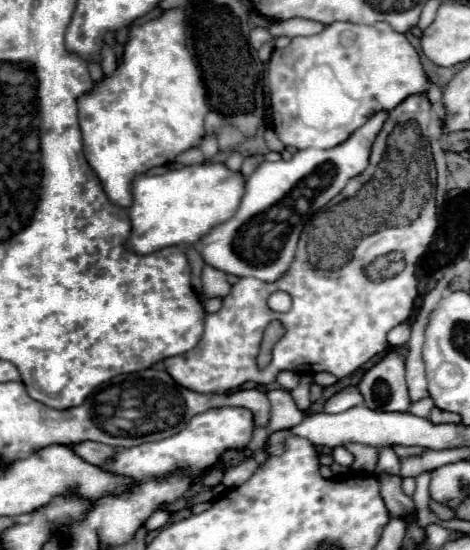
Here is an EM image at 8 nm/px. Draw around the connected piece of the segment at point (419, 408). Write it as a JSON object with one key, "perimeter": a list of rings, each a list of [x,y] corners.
{"perimeter":[[[424,397],[424,399],[418,399],[418,401],[410,403],[410,413],[416,415],[416,417],[428,417],[432,407],[434,407],[434,401],[430,397]]]}

